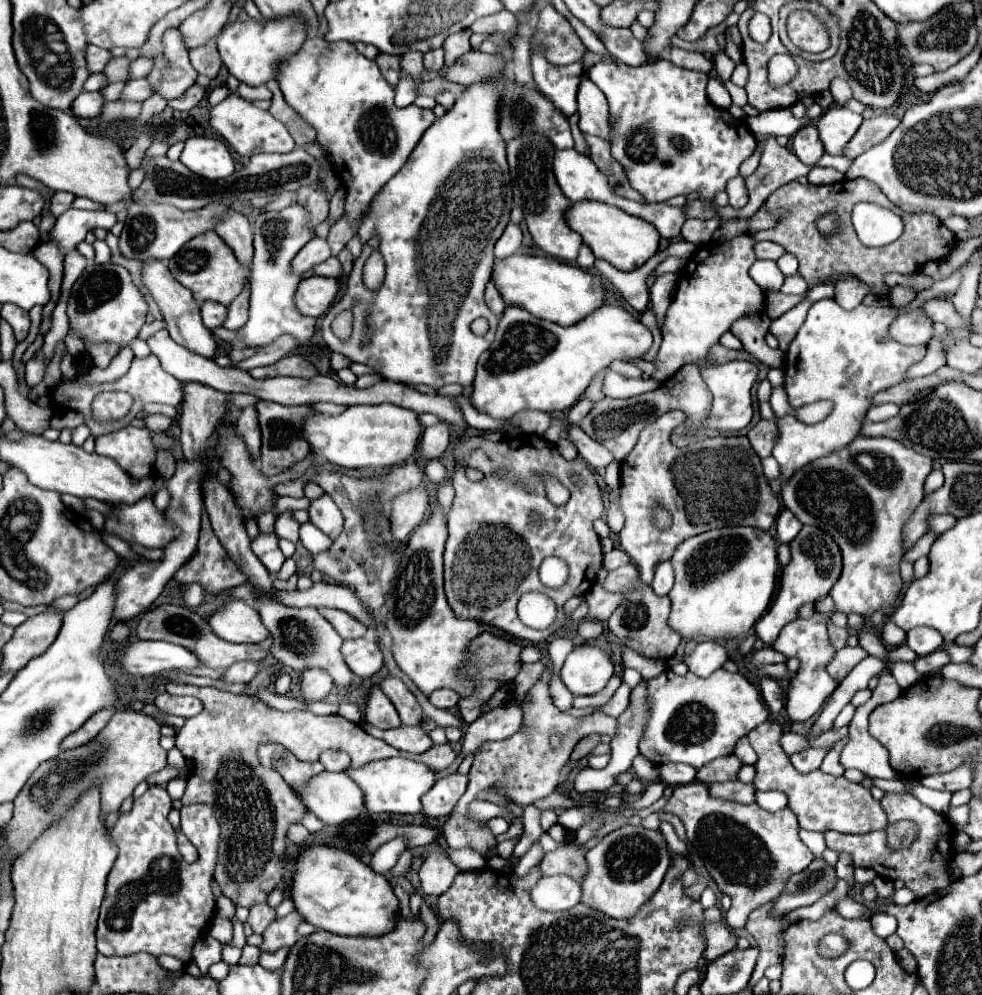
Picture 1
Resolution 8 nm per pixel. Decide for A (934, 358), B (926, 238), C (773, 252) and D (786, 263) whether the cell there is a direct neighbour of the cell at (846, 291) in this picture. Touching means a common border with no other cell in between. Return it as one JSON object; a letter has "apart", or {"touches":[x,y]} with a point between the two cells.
{"A":"apart","B":{"touches":[860,280]},"C":"apart","D":"apart"}

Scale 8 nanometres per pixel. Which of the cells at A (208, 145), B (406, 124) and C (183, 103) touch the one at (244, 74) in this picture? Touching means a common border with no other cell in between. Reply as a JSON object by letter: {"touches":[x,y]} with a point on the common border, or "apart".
{"A":"apart","B":{"touches":[291,56]},"C":"apart"}

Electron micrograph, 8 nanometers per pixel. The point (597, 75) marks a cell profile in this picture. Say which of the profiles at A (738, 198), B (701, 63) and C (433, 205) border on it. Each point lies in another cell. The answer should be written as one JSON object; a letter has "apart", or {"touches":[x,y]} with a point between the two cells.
{"A":{"touches":[729,179]},"B":{"touches":[685,67]},"C":"apart"}

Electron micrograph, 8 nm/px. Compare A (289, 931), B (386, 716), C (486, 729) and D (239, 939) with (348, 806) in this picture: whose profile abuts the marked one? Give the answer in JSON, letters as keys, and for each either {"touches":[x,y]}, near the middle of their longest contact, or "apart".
{"A":"apart","B":"apart","C":"apart","D":"apart"}

